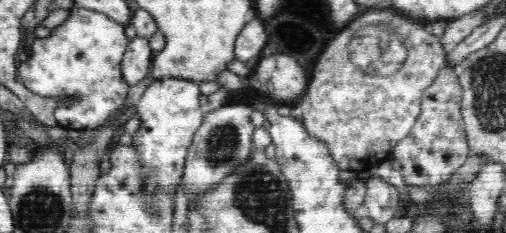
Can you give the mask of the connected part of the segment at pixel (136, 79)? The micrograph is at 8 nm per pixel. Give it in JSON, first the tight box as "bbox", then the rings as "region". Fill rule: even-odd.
{"bbox":[122,35,154,85],"region":[[[137,35],[129,41],[122,61],[123,78],[127,84],[139,85],[140,81],[149,73],[154,55],[147,38]]]}

